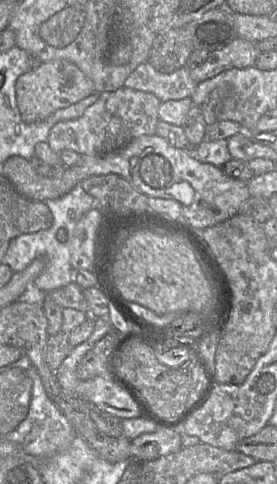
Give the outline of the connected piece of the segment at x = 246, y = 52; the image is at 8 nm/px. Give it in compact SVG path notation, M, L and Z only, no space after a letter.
M236 37L223 48L210 52L203 64L192 67L191 78L199 84L231 68L254 66L261 54L257 43Z

